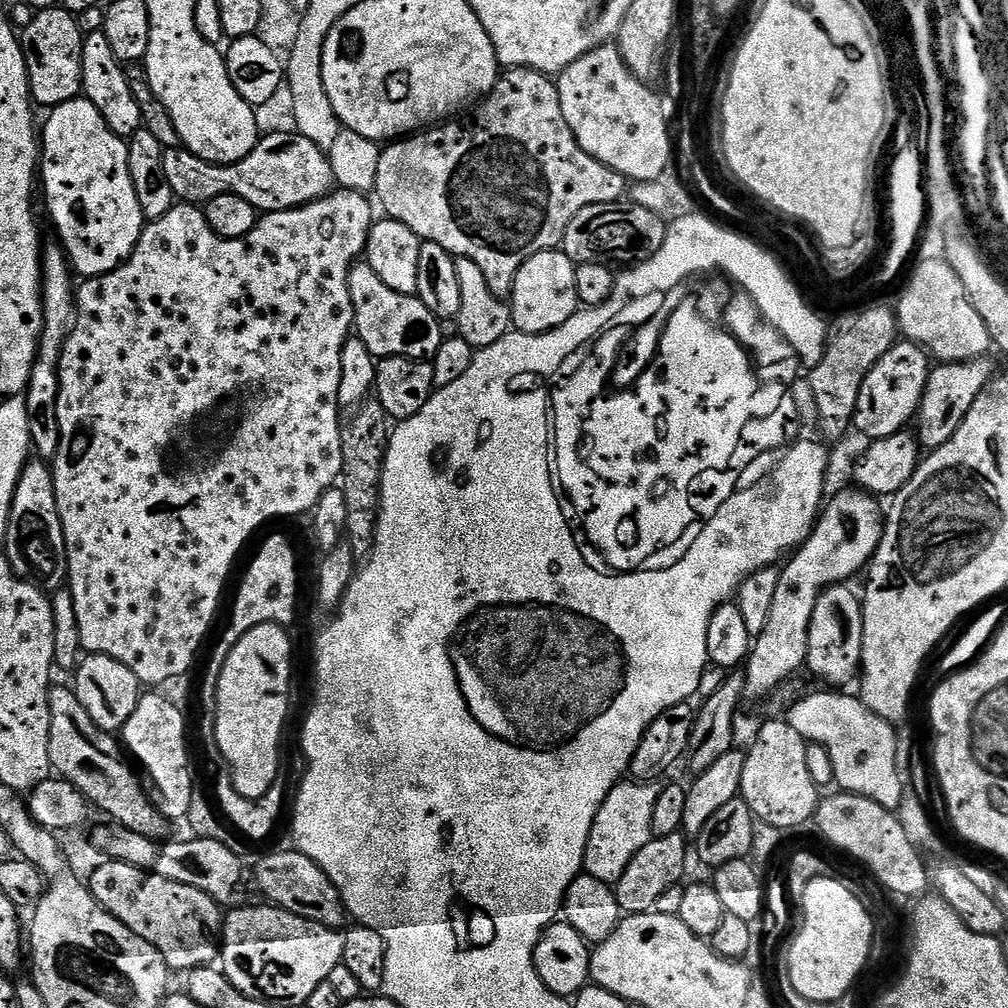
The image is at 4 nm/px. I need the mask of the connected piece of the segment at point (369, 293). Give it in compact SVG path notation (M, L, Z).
M367 262L352 265L348 275L350 286L350 302L355 335L366 342L366 350L377 358L385 356L401 356L411 360L431 361L438 346L443 342L439 330L439 320L415 296L398 294L398 290L390 290L378 274L374 274Z

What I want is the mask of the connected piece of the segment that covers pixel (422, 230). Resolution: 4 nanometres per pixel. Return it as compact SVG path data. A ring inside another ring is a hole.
M509 68L496 81L495 88L483 97L482 103L475 109L477 112L469 120L464 120L461 124L444 122L439 126L429 127L419 134L397 139L389 143L378 158L374 196L378 204L380 199L380 204L384 207L383 215L389 220L397 220L410 226L410 230L414 230L414 234L420 237L421 241L434 242L454 257L470 258L470 262L475 262L482 270L482 274L486 274L486 282L490 282L490 290L494 290L496 297L502 301L507 301L511 297L518 270L522 270L527 260L534 258L534 254L556 250L563 245L566 226L574 222L574 214L578 214L578 210L586 210L586 206L614 204L623 201L626 196L624 176L610 170L610 166L598 162L598 158L590 158L590 154L586 154L586 150L578 146L574 138L574 130L570 130L566 117L562 114L562 102L558 98L556 80L548 76L551 75L545 74L539 68Z

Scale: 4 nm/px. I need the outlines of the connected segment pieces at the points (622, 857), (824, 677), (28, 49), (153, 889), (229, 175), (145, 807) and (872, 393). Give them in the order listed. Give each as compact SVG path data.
M623 780L612 788L606 802L599 808L591 827L590 838L587 839L584 851L583 871L604 884L615 884L622 876L622 871L634 858L634 854L642 850L653 839L654 803L661 794L663 785L659 781Z
M833 586L820 593L818 606L814 606L814 618L810 618L810 634L808 635L807 671L812 671L824 686L840 686L836 684L848 684L857 679L862 665L862 646L864 645L864 605L861 597L856 596L848 589L848 586Z
M63 6L42 8L36 17L22 28L24 57L28 67L28 88L32 99L44 110L56 108L62 102L70 102L81 95L82 82L82 46L85 32L80 28L80 21Z
M105 859L103 863L86 880L92 897L118 918L118 922L134 930L138 938L146 938L162 954L169 969L206 968L217 963L225 913L210 894L202 894L194 886L182 886L182 882L170 882L170 878L156 876L126 862Z
M295 130L261 135L254 150L233 164L211 164L183 146L166 148L164 161L166 178L177 201L197 206L205 206L223 195L237 195L245 199L257 213L285 212L288 208L301 208L303 204L320 200L337 187L329 153L314 146L310 138Z
M53 687L48 693L48 701L50 702L48 753L55 775L70 781L84 795L84 799L93 809L101 808L109 816L109 821L120 824L126 830L134 830L134 834L142 834L142 838L167 841L170 836L168 833L170 822L156 807L155 799L150 795L149 789L145 785L145 789L140 785L141 777L138 775L133 761L126 755L121 741L113 733L102 730L96 725L94 718L90 718L90 714L86 714L86 706L82 706L82 702L78 702L76 693L71 687Z
M893 344L892 349L874 366L874 370L866 374L866 382L862 382L854 421L855 431L868 436L869 441L885 440L887 436L905 431L909 427L908 423L911 420L913 423L914 417L919 413L929 371L930 357L919 344Z

